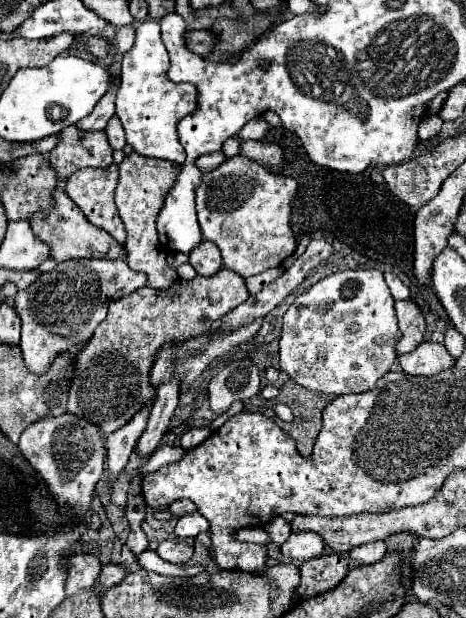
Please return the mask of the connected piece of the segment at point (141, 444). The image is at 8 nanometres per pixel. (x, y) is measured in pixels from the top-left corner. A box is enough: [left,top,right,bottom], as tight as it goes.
[135,379,179,457]

